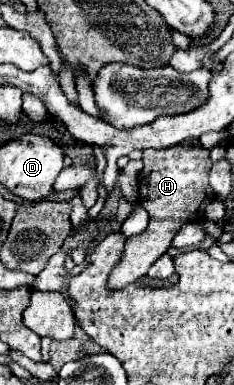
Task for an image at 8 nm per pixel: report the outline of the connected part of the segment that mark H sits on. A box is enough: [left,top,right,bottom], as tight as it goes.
[106,142,214,290]

